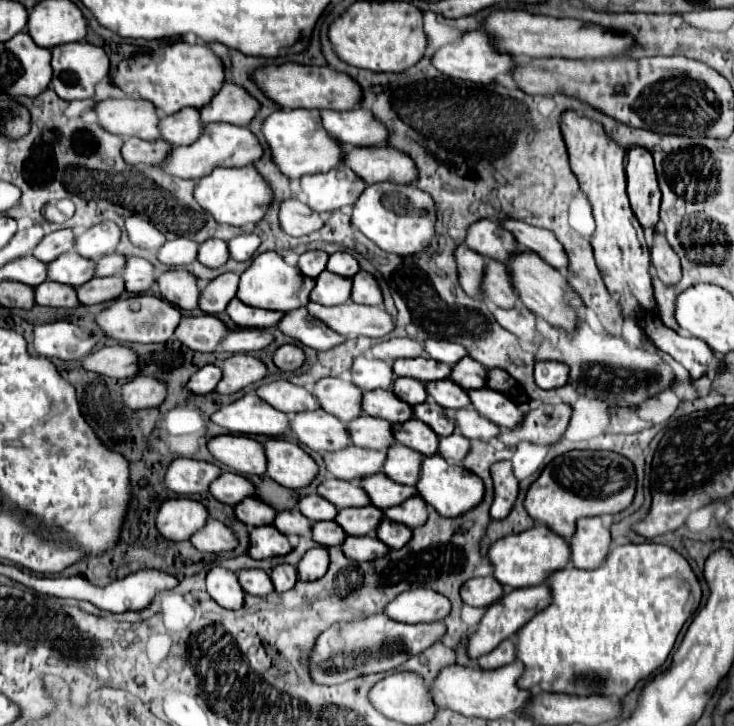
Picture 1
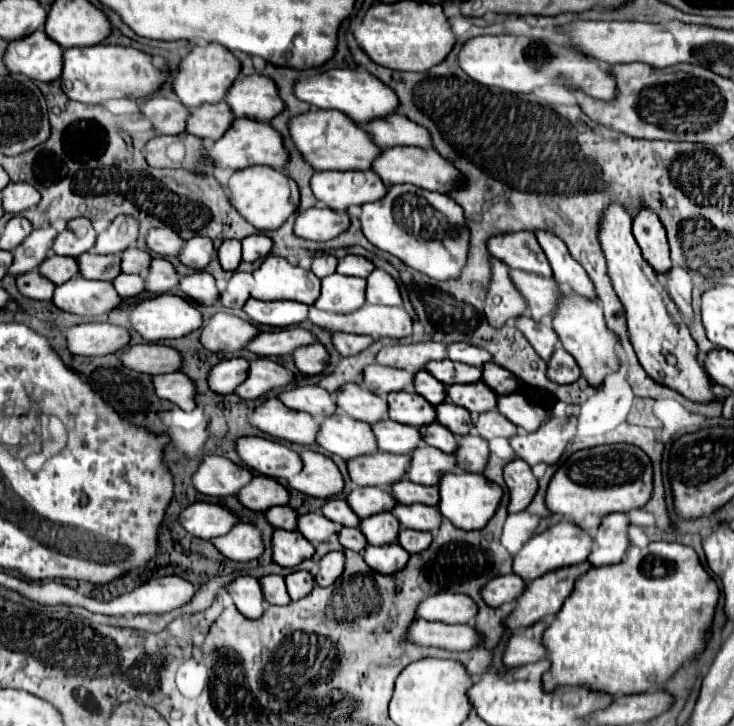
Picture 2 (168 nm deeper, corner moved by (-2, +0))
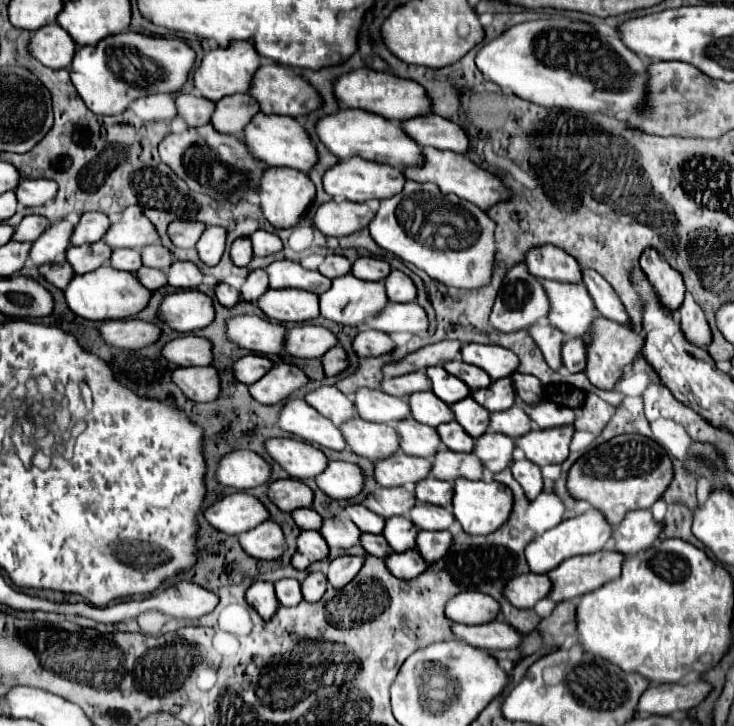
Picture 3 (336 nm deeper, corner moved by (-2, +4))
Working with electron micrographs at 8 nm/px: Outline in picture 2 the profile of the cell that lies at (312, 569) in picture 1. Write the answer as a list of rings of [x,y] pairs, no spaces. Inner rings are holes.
[[[331,551],[331,553],[323,555],[319,561],[319,571],[315,575],[315,583],[321,587],[331,585],[341,575],[343,561],[345,561],[345,557],[341,551]]]

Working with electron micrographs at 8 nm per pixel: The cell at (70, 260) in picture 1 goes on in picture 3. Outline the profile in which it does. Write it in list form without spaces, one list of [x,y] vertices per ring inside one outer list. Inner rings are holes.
[[[115,249],[111,255],[111,265],[123,271],[137,271],[139,267],[143,267],[141,253],[135,249]]]

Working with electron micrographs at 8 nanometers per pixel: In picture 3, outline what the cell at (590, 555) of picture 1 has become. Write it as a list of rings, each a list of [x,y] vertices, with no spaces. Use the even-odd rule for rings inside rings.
[[[649,509],[631,511],[623,519],[623,523],[613,529],[615,551],[629,557],[639,551],[645,551],[659,539],[661,531],[663,531],[663,523],[655,521]]]

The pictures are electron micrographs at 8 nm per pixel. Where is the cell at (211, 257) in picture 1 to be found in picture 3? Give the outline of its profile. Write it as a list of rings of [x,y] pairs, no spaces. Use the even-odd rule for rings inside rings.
[[[247,237],[245,239],[237,239],[231,245],[231,259],[239,267],[247,267],[251,263],[251,259],[253,259],[253,247],[251,247],[251,241]]]

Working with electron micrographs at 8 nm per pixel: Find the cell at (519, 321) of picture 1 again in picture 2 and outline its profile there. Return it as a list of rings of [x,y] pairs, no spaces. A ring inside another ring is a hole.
[[[521,315],[513,321],[513,325],[527,337],[527,341],[533,345],[533,349],[539,353],[541,359],[549,361],[553,349],[555,349],[555,343],[559,341],[557,333],[553,331],[553,327],[549,323],[537,323],[533,321],[529,315]]]

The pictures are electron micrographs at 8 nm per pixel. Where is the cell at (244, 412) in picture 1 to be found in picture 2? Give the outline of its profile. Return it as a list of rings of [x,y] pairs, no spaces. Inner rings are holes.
[[[275,397],[255,407],[249,413],[249,423],[275,439],[285,439],[301,445],[315,443],[319,429],[319,421],[315,421],[315,417],[311,417],[309,413],[293,411],[279,403],[279,399]]]

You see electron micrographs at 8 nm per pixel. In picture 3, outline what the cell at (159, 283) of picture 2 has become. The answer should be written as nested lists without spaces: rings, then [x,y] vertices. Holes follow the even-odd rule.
[[[177,261],[171,265],[169,273],[167,273],[169,285],[173,287],[181,287],[181,289],[195,289],[201,285],[203,281],[203,273],[199,271],[199,267],[195,263],[189,261]]]

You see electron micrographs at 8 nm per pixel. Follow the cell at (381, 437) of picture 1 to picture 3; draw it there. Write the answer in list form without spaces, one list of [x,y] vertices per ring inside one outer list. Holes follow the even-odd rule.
[[[405,419],[397,423],[397,433],[401,435],[401,449],[415,457],[433,457],[433,451],[441,447],[441,437],[429,425],[421,425],[415,419]]]

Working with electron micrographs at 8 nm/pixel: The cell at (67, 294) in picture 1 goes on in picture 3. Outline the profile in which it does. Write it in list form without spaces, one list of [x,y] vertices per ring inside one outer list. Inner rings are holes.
[[[103,265],[97,271],[91,271],[85,275],[75,275],[73,281],[69,283],[69,287],[65,289],[65,299],[67,299],[69,309],[73,313],[77,313],[79,317],[91,319],[91,321],[131,317],[147,307],[151,295],[153,293],[147,287],[141,287],[141,283],[137,283],[135,273],[117,271],[109,265]]]

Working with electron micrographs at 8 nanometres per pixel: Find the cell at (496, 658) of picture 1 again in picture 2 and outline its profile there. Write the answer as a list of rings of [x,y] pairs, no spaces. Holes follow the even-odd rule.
[[[535,623],[523,631],[523,635],[511,635],[503,649],[503,665],[517,667],[525,663],[533,663],[545,657],[545,649],[541,647],[545,623]]]

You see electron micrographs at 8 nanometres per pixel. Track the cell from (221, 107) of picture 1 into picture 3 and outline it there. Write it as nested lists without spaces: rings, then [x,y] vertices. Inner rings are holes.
[[[267,65],[255,73],[249,95],[253,95],[259,101],[263,113],[303,117],[303,115],[309,115],[311,111],[317,111],[323,105],[323,99],[317,93],[317,89],[307,79],[303,79],[301,73],[299,73],[299,77],[293,73],[299,73],[299,71],[295,71],[291,67],[283,67],[283,65]]]

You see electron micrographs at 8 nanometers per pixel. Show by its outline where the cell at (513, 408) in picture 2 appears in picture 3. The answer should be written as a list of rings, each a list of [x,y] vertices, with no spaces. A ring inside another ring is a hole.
[[[517,399],[517,405],[527,411],[527,415],[541,427],[541,429],[551,429],[551,427],[563,427],[563,425],[573,425],[575,423],[575,411],[567,407],[559,407],[555,403],[539,403],[539,405],[527,405],[521,399]]]

